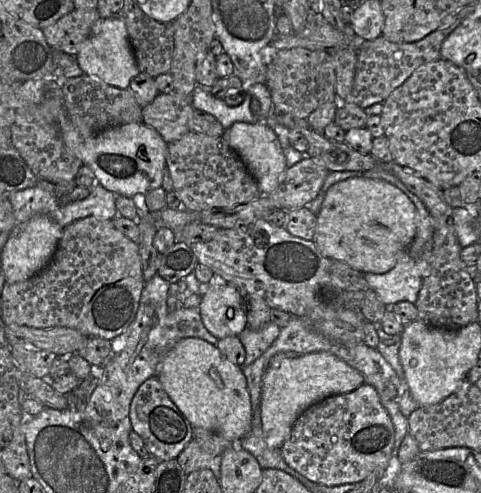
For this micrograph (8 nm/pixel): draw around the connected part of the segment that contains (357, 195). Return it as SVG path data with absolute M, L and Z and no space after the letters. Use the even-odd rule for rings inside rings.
M351 177L333 184L326 191L317 214L313 241L326 258L341 261L361 273L383 274L408 251L416 233L416 207L402 190L382 179Z

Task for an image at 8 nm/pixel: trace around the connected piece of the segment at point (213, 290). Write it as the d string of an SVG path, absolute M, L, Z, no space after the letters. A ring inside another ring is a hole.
M213 278L199 295L202 322L216 338L238 336L247 327L246 295L236 286Z

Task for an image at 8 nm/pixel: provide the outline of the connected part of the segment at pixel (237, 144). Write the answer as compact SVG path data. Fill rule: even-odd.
M235 122L222 135L230 148L241 158L257 181L261 195L273 192L287 169L284 149L274 131L266 124Z

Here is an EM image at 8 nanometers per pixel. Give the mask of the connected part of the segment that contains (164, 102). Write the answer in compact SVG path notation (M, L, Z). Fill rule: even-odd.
M159 93L151 103L142 107L142 123L154 128L167 143L171 143L179 140L189 132L188 120L193 110L191 95L182 96L176 93Z

